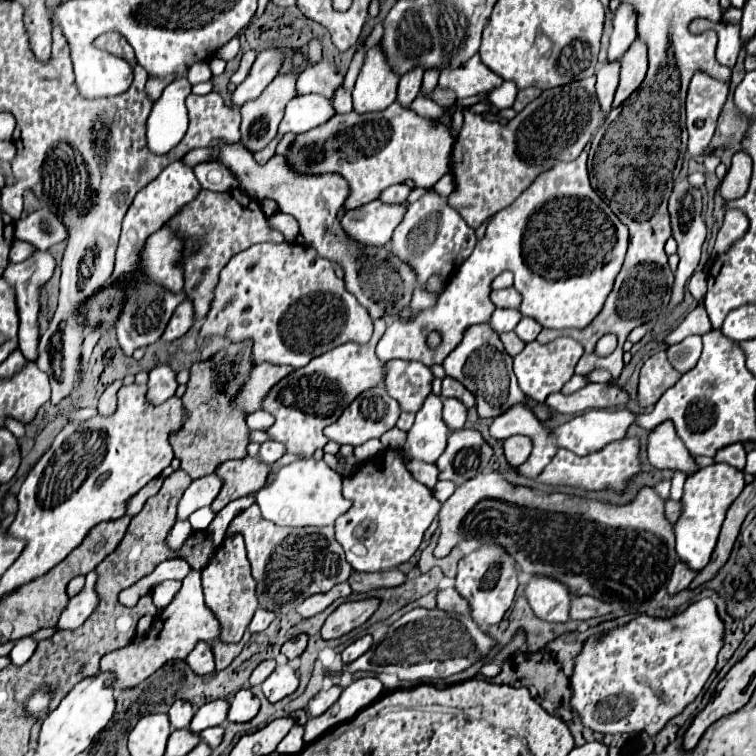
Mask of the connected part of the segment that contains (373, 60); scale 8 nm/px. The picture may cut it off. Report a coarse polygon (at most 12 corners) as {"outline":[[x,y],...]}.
{"outline":[[382,49],[368,51],[356,87],[354,111],[372,113],[396,101],[398,77]]}

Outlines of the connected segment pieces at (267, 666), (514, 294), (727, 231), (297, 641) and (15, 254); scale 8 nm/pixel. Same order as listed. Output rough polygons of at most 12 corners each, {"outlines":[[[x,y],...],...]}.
{"outlines":[[[262,661],[250,685],[260,685],[276,667],[276,661]],[[514,289],[492,291],[496,307],[520,307],[522,295]],[[726,211],[712,259],[746,235],[750,221],[742,211]],[[298,635],[290,639],[282,653],[288,659],[302,655],[308,643],[308,635]],[[16,239],[10,249],[10,261],[20,263],[36,249],[28,241]]]}

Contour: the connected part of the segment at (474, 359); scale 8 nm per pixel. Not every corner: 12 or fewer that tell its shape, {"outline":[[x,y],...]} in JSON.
{"outline":[[488,323],[468,327],[446,375],[496,417],[524,393]]}

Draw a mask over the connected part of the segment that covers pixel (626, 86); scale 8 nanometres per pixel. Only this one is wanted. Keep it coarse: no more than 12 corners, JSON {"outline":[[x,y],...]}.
{"outline":[[634,41],[620,61],[620,85],[612,107],[628,99],[644,81],[646,47]]}

